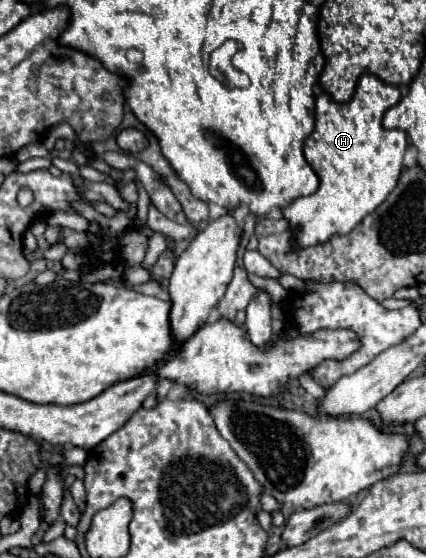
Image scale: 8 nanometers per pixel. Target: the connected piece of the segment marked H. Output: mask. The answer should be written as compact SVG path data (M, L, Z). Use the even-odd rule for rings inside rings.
M372 74L360 78L352 100L344 104L338 104L326 92L316 98L316 128L304 144L304 154L308 164L320 178L320 186L308 198L298 198L286 208L282 208L282 216L290 224L292 242L296 242L296 250L328 242L336 234L352 232L352 228L364 216L372 214L388 198L392 188L396 188L398 176L402 172L402 158L408 148L408 136L404 130L386 130L382 126L382 116L390 106L398 104L398 100L400 100L400 90L392 84L382 82L378 76Z

